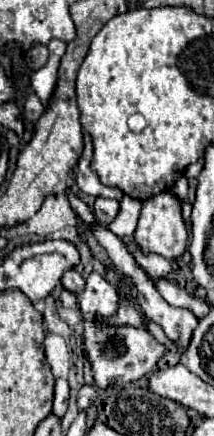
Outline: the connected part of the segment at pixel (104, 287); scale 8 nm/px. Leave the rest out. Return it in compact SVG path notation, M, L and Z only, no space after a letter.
M91 273L87 279L87 287L83 293L77 293L81 311L85 315L95 317L109 317L117 313L117 307L121 303L121 297L117 289L101 275Z

